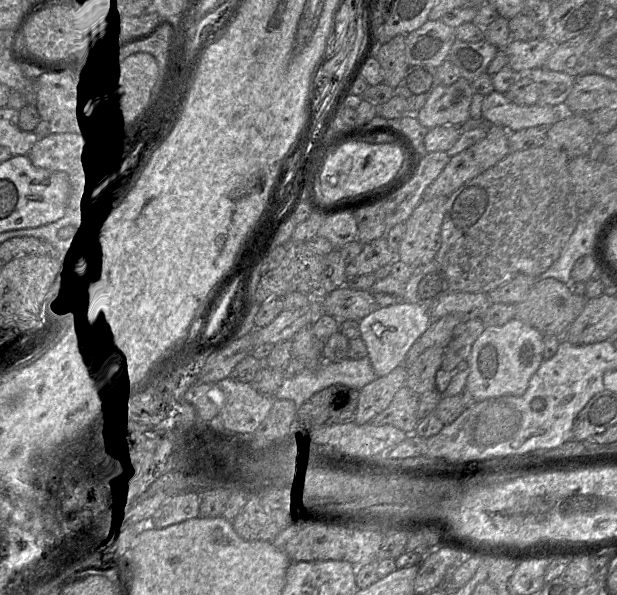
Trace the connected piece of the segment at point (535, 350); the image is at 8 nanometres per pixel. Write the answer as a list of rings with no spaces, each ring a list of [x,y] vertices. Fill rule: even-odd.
[[[514,318],[500,326],[486,326],[484,331],[472,345],[468,357],[467,361],[470,373],[466,381],[465,389],[473,395],[476,402],[501,396],[523,395],[528,387],[531,377],[544,361],[543,338],[543,333],[518,318]]]

